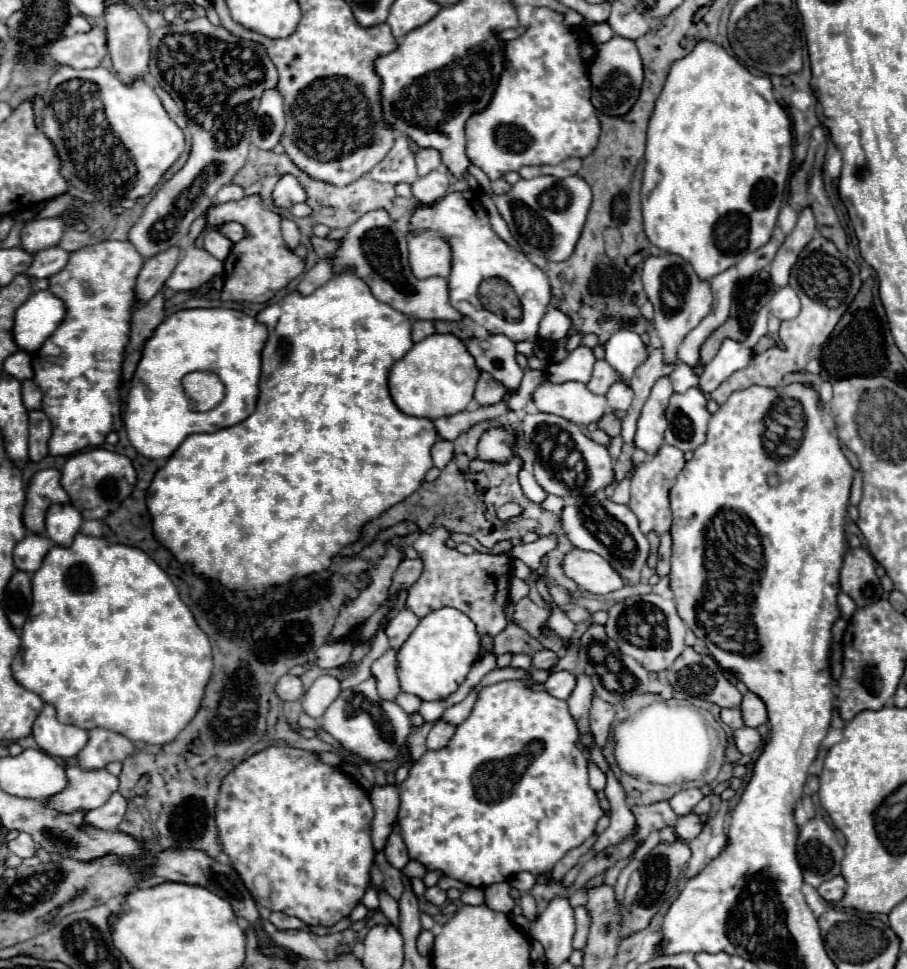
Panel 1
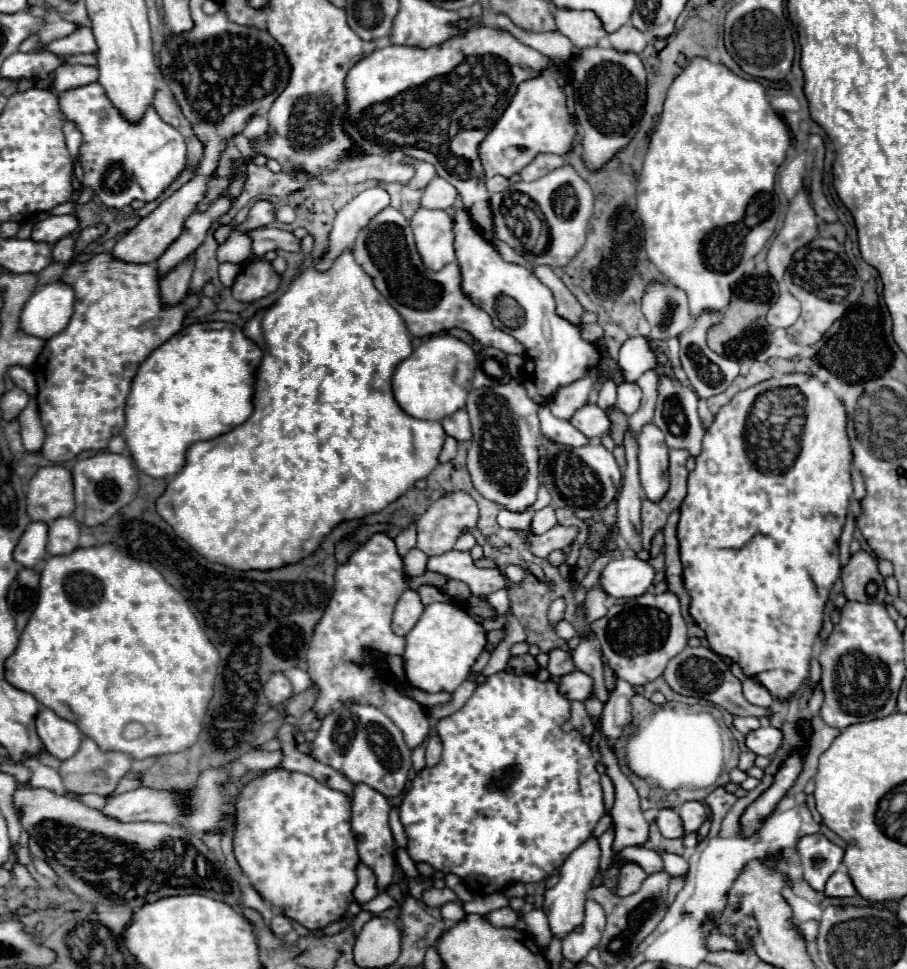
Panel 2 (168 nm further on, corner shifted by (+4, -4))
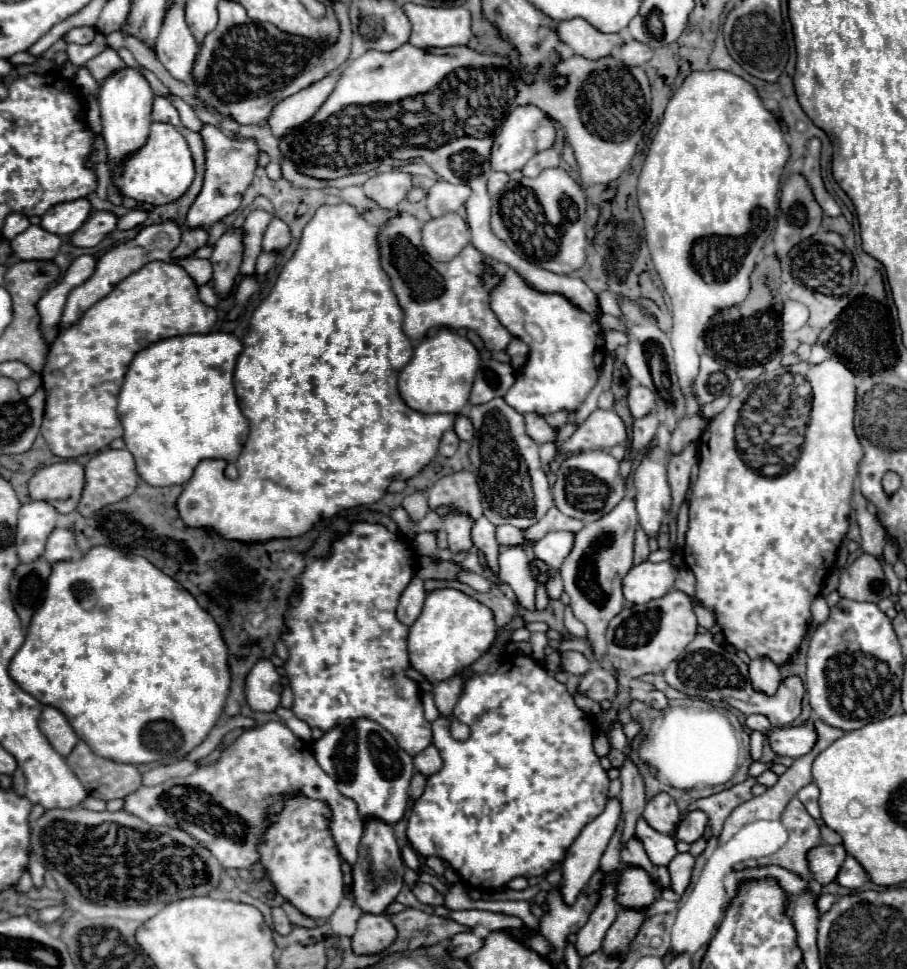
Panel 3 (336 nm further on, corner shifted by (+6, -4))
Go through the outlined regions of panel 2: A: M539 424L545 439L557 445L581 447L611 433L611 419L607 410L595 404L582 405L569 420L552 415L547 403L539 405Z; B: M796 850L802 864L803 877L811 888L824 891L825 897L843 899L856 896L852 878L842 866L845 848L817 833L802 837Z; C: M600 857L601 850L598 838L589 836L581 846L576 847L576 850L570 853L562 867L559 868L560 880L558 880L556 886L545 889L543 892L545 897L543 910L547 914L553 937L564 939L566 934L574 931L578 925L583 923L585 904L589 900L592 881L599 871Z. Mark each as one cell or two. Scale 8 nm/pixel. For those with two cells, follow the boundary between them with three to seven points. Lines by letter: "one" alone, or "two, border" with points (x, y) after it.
A: two, border (570, 421), (580, 431), (591, 440)
B: two, border (841, 865), (827, 879), (824, 890)
C: one

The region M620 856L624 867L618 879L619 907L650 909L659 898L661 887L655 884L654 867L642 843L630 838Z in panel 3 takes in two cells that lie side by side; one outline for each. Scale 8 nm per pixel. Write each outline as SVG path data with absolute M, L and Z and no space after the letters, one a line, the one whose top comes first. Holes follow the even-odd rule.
M632 837L626 842L620 856L625 867L641 867L651 877L655 876L652 861L648 859L642 843L636 840L636 838Z
M624 866L619 875L617 891L619 907L650 909L659 898L661 887L641 867Z

